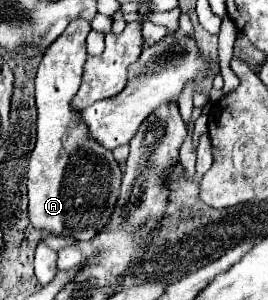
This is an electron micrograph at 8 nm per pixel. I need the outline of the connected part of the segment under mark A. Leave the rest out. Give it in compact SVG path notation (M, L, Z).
M86 19L72 21L42 57L36 73L38 139L28 163L28 215L32 225L78 241L90 241L108 223L122 179L112 151L88 137L88 127L80 119L80 113L72 109L72 99L82 79L88 31L90 23Z

